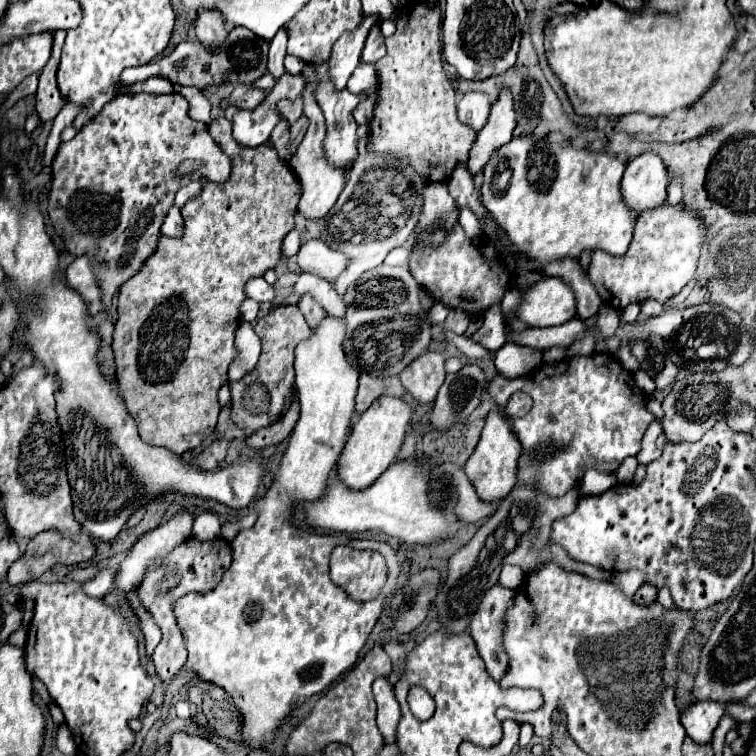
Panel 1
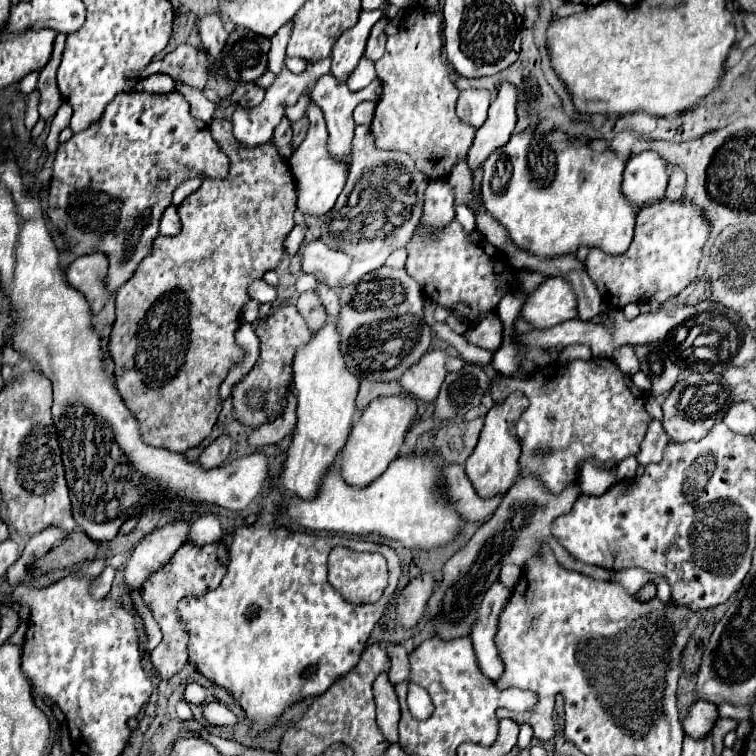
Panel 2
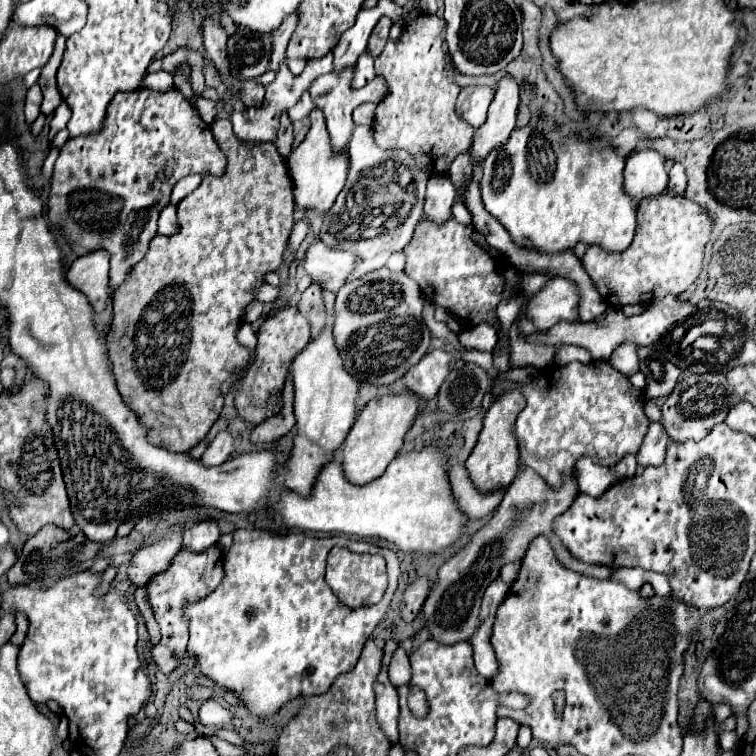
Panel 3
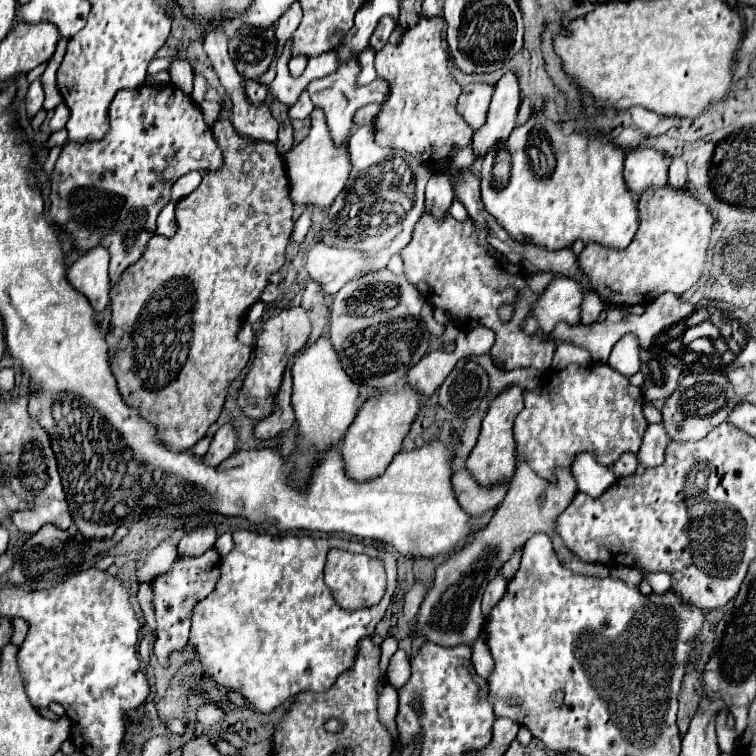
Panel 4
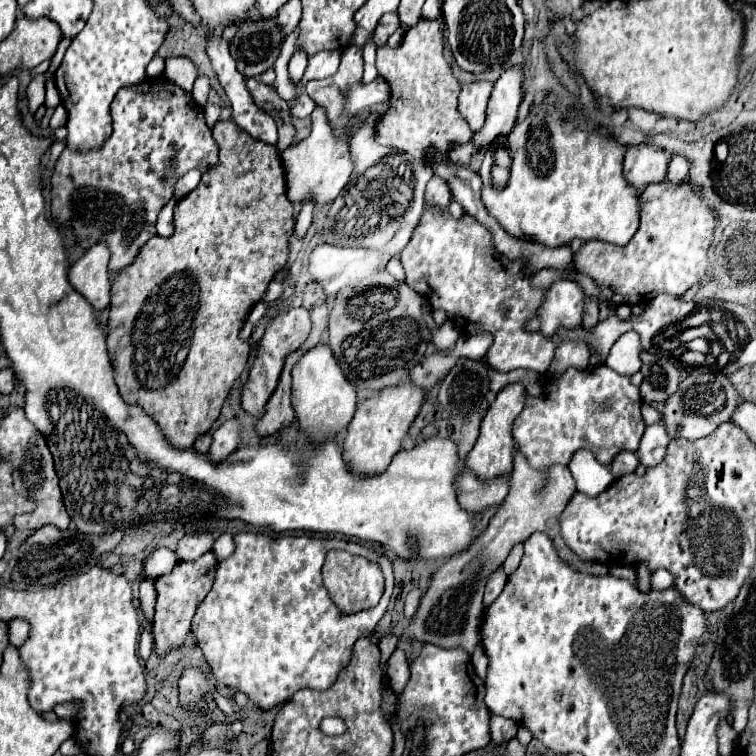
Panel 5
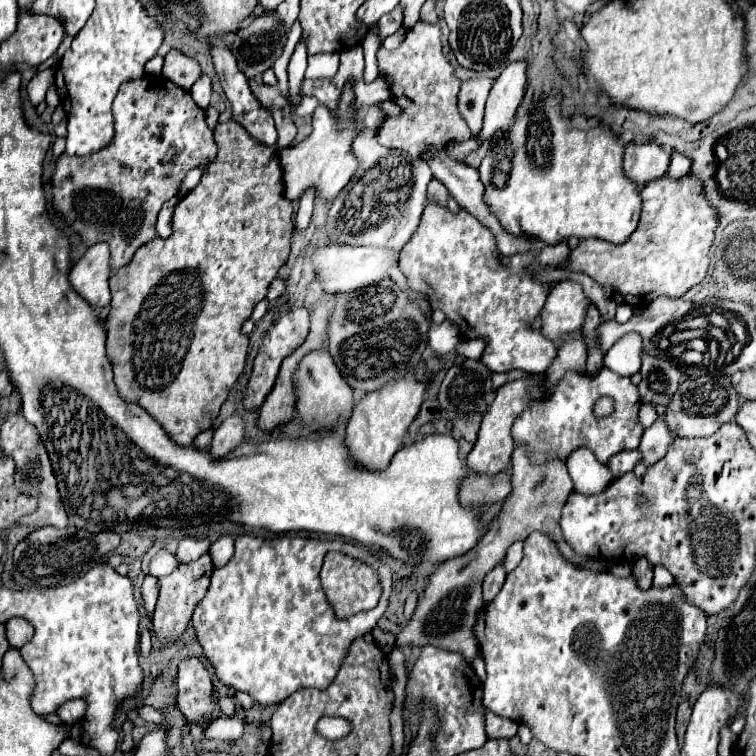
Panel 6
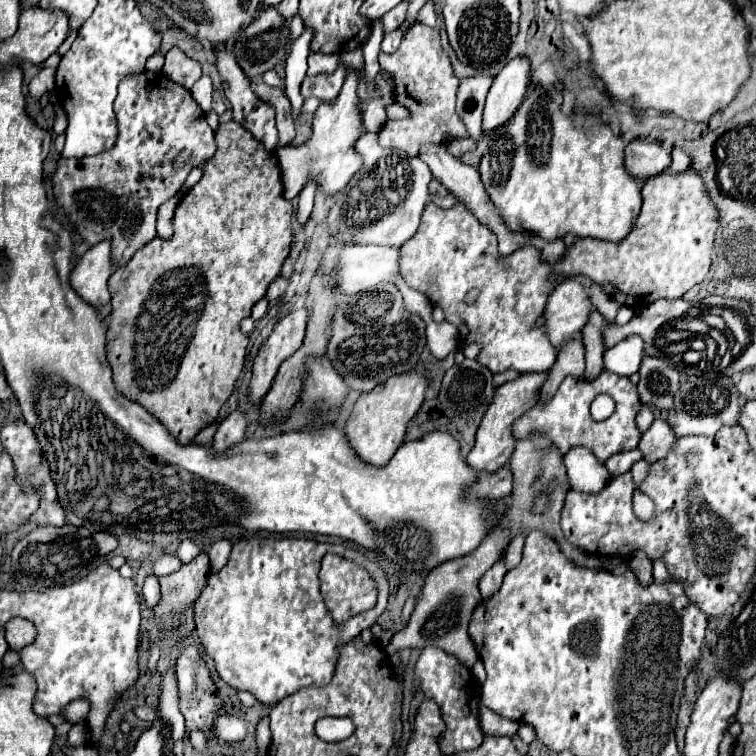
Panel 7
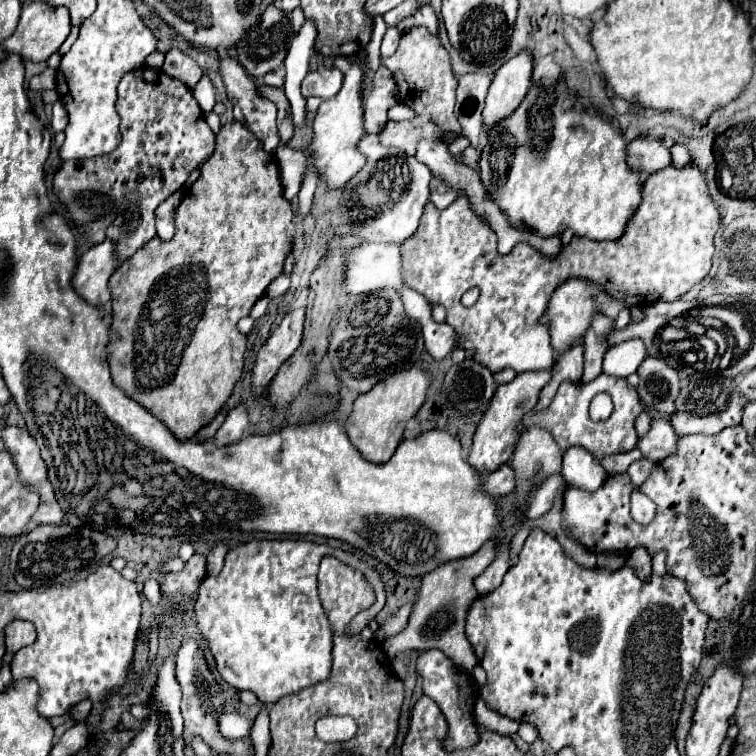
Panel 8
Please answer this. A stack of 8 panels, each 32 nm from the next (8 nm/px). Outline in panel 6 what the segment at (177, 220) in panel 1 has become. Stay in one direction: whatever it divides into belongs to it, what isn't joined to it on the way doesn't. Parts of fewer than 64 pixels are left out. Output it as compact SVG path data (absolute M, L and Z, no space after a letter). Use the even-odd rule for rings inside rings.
M174 196L172 200L164 202L164 208L158 214L158 222L156 222L156 232L160 238L170 238L172 236L172 214L174 214L174 206L178 204L178 196Z

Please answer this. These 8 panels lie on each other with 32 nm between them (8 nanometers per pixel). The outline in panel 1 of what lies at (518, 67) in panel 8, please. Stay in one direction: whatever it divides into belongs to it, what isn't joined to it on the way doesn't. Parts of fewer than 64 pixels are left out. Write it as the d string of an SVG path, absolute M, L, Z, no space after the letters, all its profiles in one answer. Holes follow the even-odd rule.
M502 88L498 100L490 108L490 118L484 128L476 134L476 142L470 150L468 170L472 174L480 172L490 156L504 144L512 140L512 130L516 128L516 112L510 88Z

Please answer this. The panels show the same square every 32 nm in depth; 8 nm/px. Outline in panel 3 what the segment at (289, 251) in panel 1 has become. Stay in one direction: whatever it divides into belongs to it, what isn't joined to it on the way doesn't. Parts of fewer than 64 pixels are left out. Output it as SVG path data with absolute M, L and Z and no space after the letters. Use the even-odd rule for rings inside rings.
M306 216L294 224L294 230L292 230L290 240L288 240L290 248L298 250L298 246L302 244L302 240L304 240L304 238L306 238L306 234L308 234L308 228L310 228L310 222L308 222L308 218L306 218Z

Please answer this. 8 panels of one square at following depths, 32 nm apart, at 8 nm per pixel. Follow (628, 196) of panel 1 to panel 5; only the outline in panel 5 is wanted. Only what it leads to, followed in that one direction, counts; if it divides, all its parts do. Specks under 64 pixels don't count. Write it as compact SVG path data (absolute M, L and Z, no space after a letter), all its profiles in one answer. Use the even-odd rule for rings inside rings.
M652 144L628 146L624 156L624 176L636 190L642 190L652 182L666 178L670 158L672 156L666 150Z

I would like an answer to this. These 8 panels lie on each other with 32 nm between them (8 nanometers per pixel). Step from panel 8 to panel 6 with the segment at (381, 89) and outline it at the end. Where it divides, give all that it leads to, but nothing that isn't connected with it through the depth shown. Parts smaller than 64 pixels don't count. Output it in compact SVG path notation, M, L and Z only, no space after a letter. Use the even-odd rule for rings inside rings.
M380 104L368 106L362 116L364 116L364 126L366 126L366 128L372 128L372 130L378 130L380 124L384 122L384 118L386 118L386 114L384 114L382 108L380 108Z

